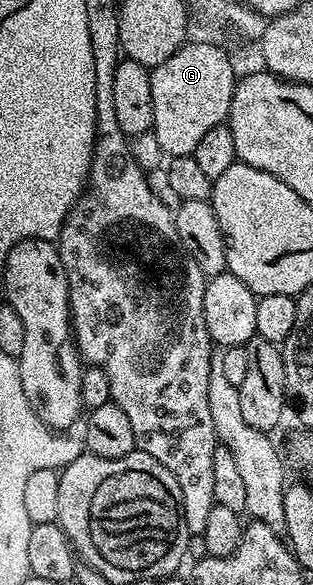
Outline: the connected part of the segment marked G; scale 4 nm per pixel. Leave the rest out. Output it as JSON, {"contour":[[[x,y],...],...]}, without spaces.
{"contour":[[[187,42],[172,54],[172,58],[164,58],[150,73],[152,82],[152,106],[154,107],[154,126],[152,136],[158,139],[158,144],[167,152],[167,157],[189,156],[196,150],[196,142],[212,130],[212,126],[227,123],[232,98],[234,97],[234,64],[230,56],[222,48],[214,44],[193,44]]]}

